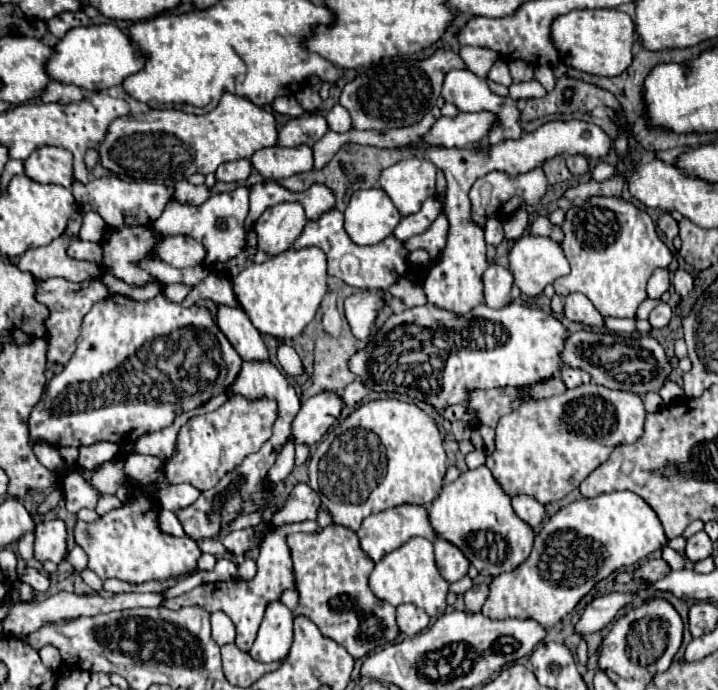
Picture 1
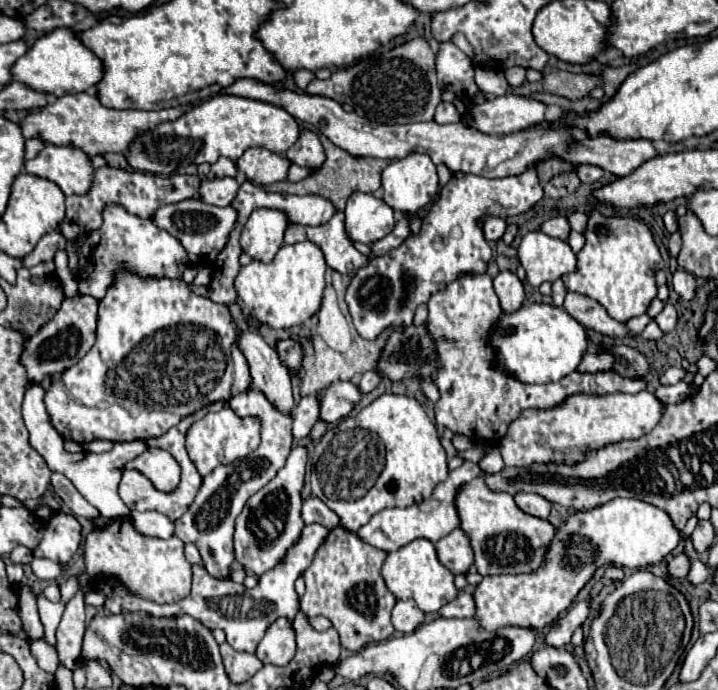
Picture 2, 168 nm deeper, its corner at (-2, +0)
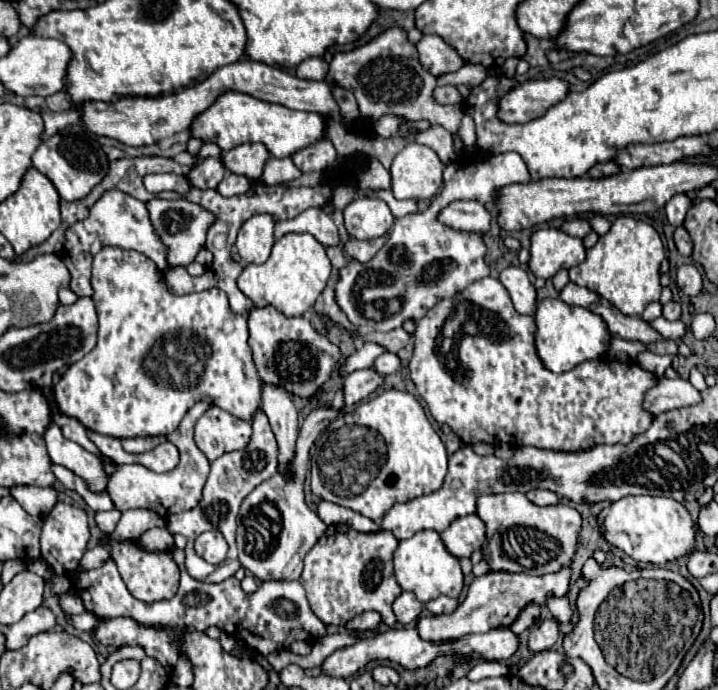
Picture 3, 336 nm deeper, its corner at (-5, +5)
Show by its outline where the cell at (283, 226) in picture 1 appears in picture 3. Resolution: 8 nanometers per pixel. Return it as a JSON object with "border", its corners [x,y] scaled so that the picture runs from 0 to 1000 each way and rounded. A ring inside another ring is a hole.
{"border":[[[376,312],[348,314],[331,335],[329,361],[343,381],[368,381],[382,355],[382,317]]]}

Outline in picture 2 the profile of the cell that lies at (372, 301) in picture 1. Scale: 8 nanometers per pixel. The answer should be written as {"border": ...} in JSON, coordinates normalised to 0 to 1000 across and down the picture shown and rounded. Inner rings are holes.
{"border":[[[636,249],[625,261],[625,267],[614,275],[614,284],[600,299],[597,310],[589,316],[589,328],[584,342],[570,342],[556,359],[545,362],[536,371],[522,371],[517,380],[503,388],[492,403],[481,426],[481,438],[486,443],[494,478],[508,493],[522,493],[536,475],[542,472],[567,472],[575,467],[578,446],[584,441],[595,441],[595,435],[611,423],[620,412],[639,403],[648,394],[675,394],[678,380],[684,377],[684,359],[675,348],[670,316],[692,313],[692,316],[712,316],[740,304],[756,287],[756,272],[751,264],[748,249],[728,249],[726,255],[709,255],[698,261],[681,261],[662,252]]]}

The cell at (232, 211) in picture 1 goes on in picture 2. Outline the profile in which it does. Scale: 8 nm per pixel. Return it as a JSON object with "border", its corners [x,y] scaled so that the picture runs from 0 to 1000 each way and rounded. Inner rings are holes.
{"border":[[[255,290],[247,296],[233,296],[224,299],[216,313],[213,313],[216,328],[221,328],[224,333],[233,333],[235,339],[247,342],[252,348],[252,354],[258,357],[263,377],[274,386],[297,386],[297,380],[305,371],[305,362],[311,362],[311,357],[316,357],[316,345],[330,322],[330,304],[325,299],[294,299],[286,296],[280,290]]]}

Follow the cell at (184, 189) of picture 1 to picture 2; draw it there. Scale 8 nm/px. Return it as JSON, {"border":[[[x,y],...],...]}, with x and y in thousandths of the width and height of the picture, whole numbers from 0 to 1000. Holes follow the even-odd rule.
{"border":[[[297,258],[297,261],[283,261],[277,270],[280,290],[297,299],[316,299],[325,293],[330,284],[333,264],[327,258]]]}

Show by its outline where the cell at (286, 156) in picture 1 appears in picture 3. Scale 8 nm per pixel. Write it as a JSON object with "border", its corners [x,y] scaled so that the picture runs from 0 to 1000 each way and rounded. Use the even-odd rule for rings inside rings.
{"border":[[[340,207],[320,219],[312,219],[309,236],[318,248],[357,262],[365,254],[365,245],[368,245],[368,236],[373,228],[376,228],[376,222],[370,219],[370,213],[365,207]]]}

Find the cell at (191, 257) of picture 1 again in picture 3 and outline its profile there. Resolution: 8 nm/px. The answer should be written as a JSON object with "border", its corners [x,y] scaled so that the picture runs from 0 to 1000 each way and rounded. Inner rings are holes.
{"border":[[[159,274],[145,280],[131,303],[125,303],[125,312],[114,320],[106,320],[103,326],[97,326],[97,332],[92,332],[92,349],[89,349],[89,364],[86,364],[86,378],[92,381],[100,407],[97,407],[97,419],[109,428],[109,430],[125,430],[128,428],[128,416],[125,416],[125,390],[128,390],[128,375],[131,370],[142,361],[142,358],[170,358],[170,361],[187,361],[192,367],[201,367],[203,372],[209,372],[220,390],[234,390],[234,378],[231,378],[231,358],[226,355],[226,349],[220,346],[220,341],[212,332],[209,314],[206,314],[206,303],[198,291]]]}

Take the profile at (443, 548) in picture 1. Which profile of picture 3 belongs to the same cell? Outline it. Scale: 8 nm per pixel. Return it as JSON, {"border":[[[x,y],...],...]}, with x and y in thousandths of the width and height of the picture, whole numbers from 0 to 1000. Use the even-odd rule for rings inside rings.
{"border":[[[657,743],[649,749],[638,749],[627,758],[627,764],[616,772],[616,784],[621,796],[635,807],[655,807],[663,796],[669,796],[677,784],[674,778],[674,755]]]}

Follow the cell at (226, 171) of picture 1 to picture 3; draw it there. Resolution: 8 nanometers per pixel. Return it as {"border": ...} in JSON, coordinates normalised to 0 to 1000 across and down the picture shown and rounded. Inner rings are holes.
{"border":[[[284,230],[281,236],[276,236],[262,254],[262,265],[265,271],[273,271],[273,274],[301,274],[301,268],[309,262],[315,245],[309,239],[306,230]]]}

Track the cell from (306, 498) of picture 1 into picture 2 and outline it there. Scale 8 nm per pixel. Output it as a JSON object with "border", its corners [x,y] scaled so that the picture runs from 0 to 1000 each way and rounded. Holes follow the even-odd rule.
{"border":[[[430,719],[428,725],[422,725],[422,736],[419,736],[419,748],[425,754],[425,759],[436,759],[444,757],[455,765],[467,765],[472,762],[472,751],[464,739],[455,736],[455,730],[450,725],[444,725],[442,719]]]}

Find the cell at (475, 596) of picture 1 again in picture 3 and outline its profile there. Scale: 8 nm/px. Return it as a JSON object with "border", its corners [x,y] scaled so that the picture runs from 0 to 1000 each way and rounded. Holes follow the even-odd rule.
{"border":[[[616,862],[616,865],[604,868],[604,871],[596,871],[591,880],[593,880],[602,891],[616,891],[616,888],[630,888],[630,886],[638,880],[638,871]]]}

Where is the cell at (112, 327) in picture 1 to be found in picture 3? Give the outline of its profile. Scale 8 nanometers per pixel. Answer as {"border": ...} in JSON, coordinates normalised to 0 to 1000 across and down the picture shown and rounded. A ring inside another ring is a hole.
{"border":[[[148,358],[131,372],[128,419],[136,454],[136,500],[109,526],[97,529],[75,561],[75,578],[89,601],[106,604],[128,625],[164,636],[237,630],[251,616],[256,599],[276,581],[304,587],[340,610],[354,607],[365,584],[365,555],[343,497],[345,471],[340,457],[320,448],[309,419],[295,416],[279,425],[240,428],[228,413],[226,396],[206,372],[167,358]]]}

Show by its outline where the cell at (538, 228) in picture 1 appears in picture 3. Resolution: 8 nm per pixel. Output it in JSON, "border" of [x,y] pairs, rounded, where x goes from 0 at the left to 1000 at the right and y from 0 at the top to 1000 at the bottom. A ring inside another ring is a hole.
{"border":[[[791,317],[783,326],[783,335],[797,341],[797,343],[808,343],[811,346],[811,343],[816,343],[825,335],[825,329],[822,329],[822,323],[816,317]]]}

